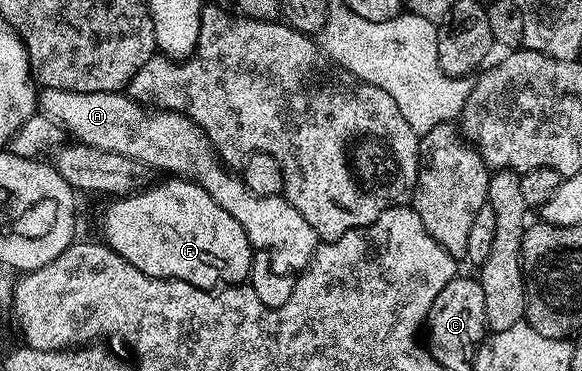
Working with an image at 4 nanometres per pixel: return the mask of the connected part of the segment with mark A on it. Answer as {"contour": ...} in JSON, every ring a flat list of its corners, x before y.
{"contour":[[48,88,40,91,39,110,76,141,134,158,142,167,154,166,157,170,166,170,166,175,198,182,219,208,231,212,231,216,243,224,243,232,247,232,254,251,268,254,275,272,292,275,309,267,319,245,319,234,308,217,298,207,297,211,285,196,259,196,248,190,244,181,238,175,236,178,233,175,236,173,230,172,218,158,207,135,184,114,147,112,146,107,128,93,115,90,71,92]]}

